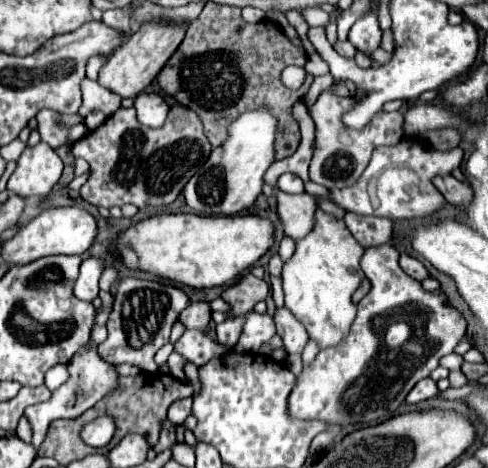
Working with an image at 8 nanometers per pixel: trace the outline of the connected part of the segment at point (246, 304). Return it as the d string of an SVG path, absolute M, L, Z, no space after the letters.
M247 273L247 275L243 275L241 281L227 287L221 297L227 303L231 303L233 315L245 315L253 309L255 303L263 301L267 297L267 293L269 293L269 285L263 279L257 279L251 273Z

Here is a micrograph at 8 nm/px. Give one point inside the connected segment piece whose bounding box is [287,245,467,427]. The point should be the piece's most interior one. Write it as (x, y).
(401, 331)

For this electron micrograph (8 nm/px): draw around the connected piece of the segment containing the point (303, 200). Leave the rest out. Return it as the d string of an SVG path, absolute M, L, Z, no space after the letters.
M277 187L273 195L277 199L277 215L283 231L293 239L305 237L313 227L313 215L317 209L315 199L307 193L283 193Z

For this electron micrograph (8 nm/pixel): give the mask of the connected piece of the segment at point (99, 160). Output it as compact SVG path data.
M173 105L169 111L167 121L161 129L143 127L137 117L135 109L117 109L111 117L105 119L101 127L91 131L87 137L75 141L71 145L71 151L75 157L83 157L91 167L89 181L81 187L81 197L93 205L101 205L105 209L113 205L125 205L133 203L139 209L145 207L163 207L177 199L177 195L183 191L185 183L193 177L193 173L207 161L211 153L211 143L203 133L203 125L199 115L193 109L187 109L185 105Z

